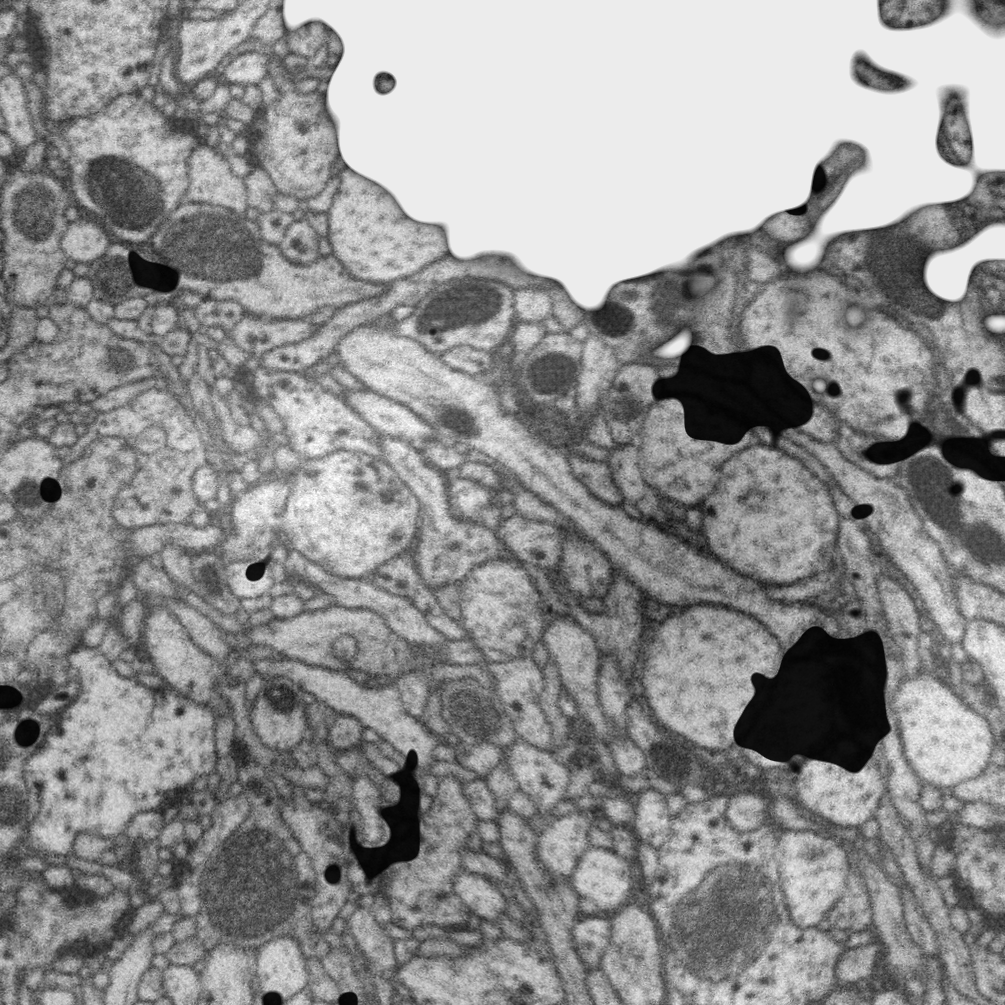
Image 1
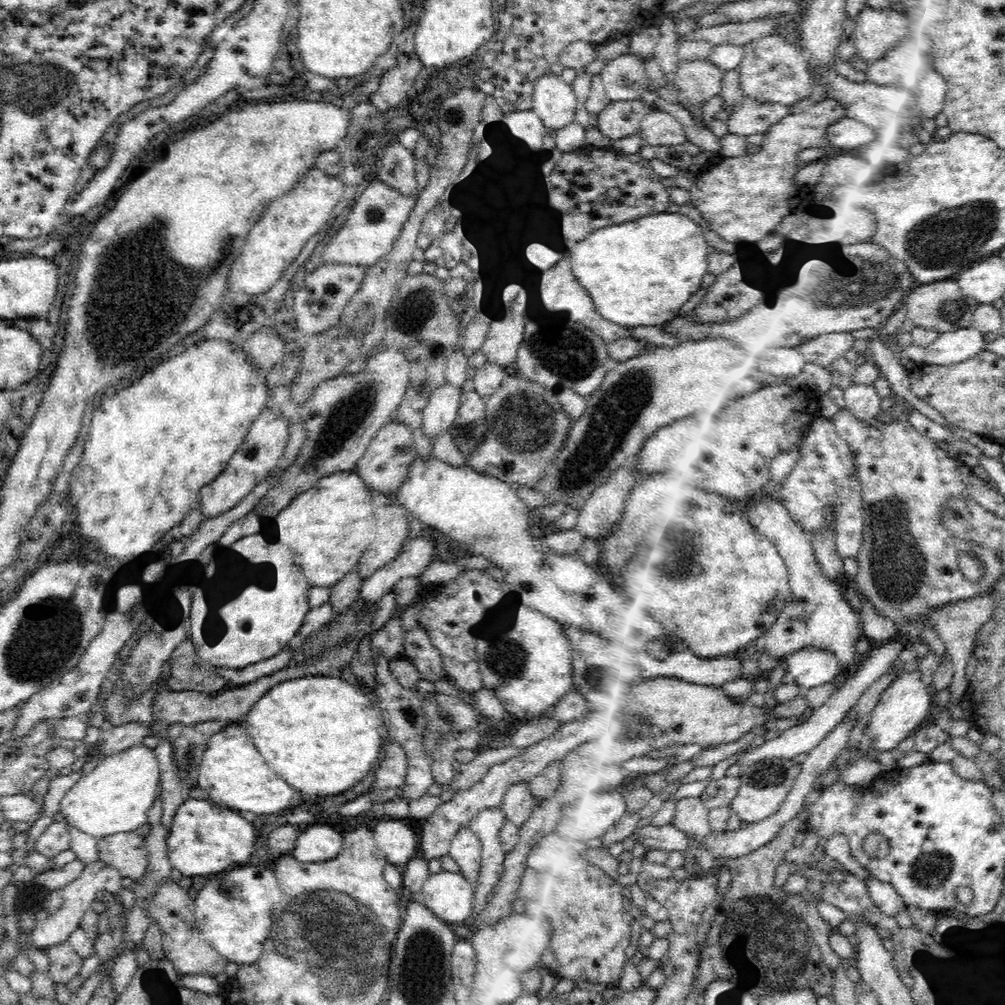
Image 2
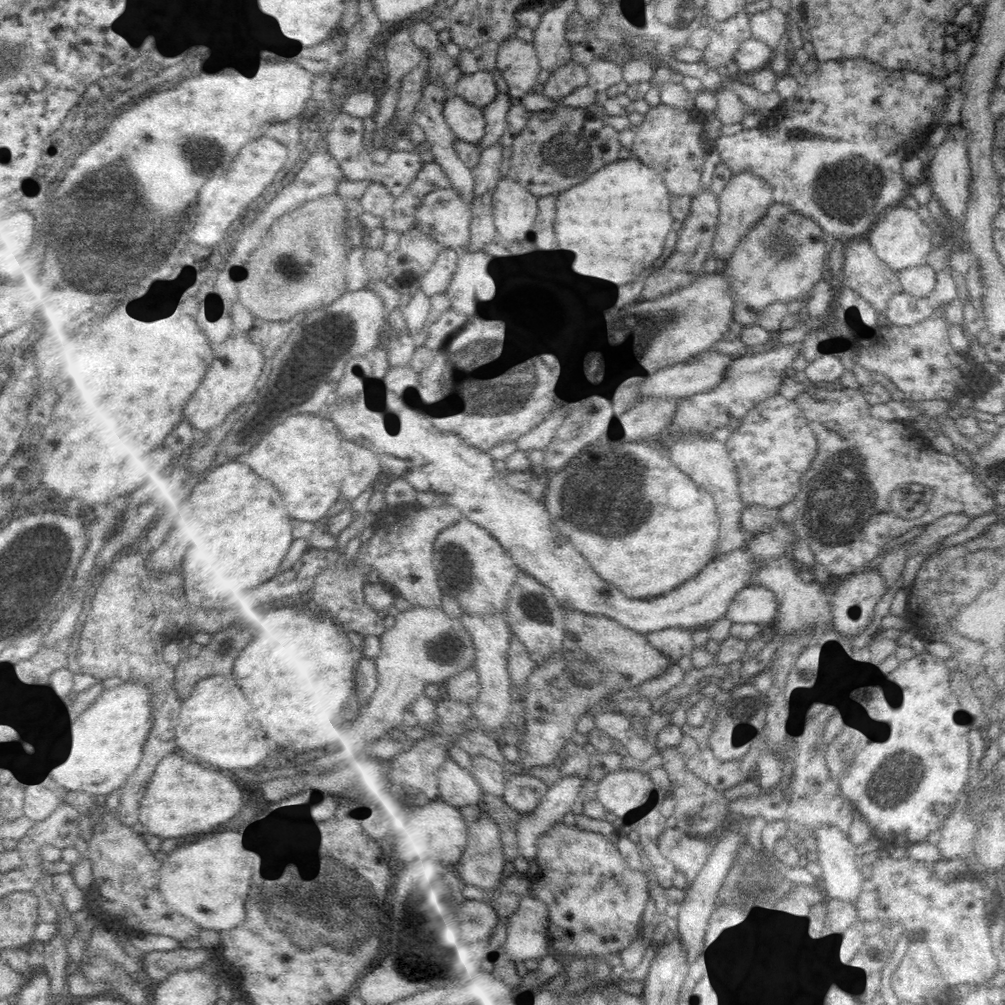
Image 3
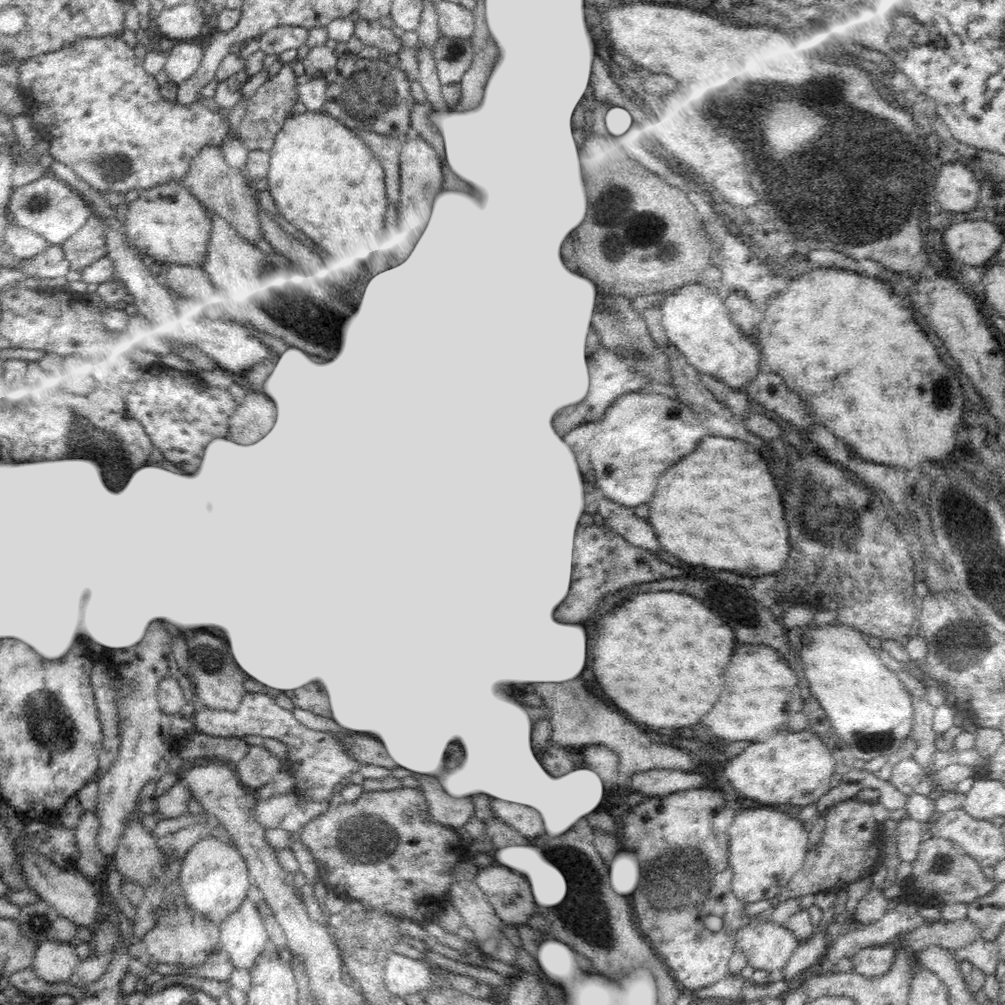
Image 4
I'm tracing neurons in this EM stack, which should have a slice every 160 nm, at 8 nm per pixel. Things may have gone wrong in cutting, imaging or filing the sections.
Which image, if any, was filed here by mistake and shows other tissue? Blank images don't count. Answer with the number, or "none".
none

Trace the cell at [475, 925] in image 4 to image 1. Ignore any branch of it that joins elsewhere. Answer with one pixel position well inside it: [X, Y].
[481, 897]

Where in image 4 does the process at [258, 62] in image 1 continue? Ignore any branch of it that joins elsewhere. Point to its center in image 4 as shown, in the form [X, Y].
[182, 22]

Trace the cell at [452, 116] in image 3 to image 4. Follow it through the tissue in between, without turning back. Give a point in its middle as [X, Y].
[451, 57]

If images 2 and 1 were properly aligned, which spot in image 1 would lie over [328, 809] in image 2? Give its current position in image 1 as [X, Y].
[711, 772]

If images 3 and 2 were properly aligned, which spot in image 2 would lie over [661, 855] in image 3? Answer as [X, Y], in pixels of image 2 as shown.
[658, 897]

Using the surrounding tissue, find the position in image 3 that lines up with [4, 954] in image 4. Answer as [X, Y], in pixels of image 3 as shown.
[922, 976]

